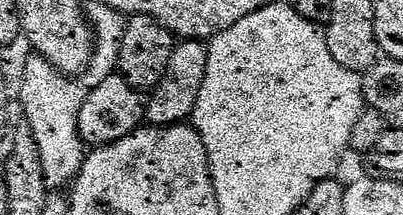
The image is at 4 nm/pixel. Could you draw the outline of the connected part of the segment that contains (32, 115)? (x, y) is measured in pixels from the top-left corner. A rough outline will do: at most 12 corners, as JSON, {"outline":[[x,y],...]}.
{"outline":[[31,54],[17,92],[49,186],[74,181],[85,88]]}

